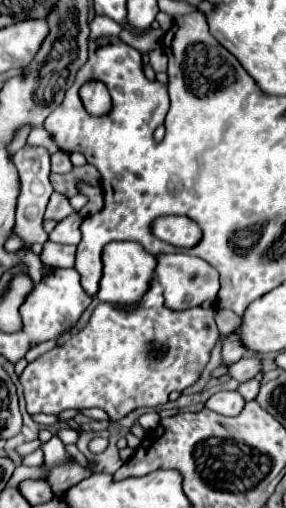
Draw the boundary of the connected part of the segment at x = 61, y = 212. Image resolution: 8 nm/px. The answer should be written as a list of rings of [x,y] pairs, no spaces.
[[[53,192],[51,194],[51,200],[47,204],[47,212],[45,212],[45,218],[51,218],[51,220],[63,220],[65,216],[69,216],[73,212],[69,200],[65,196],[61,196],[59,192]]]

